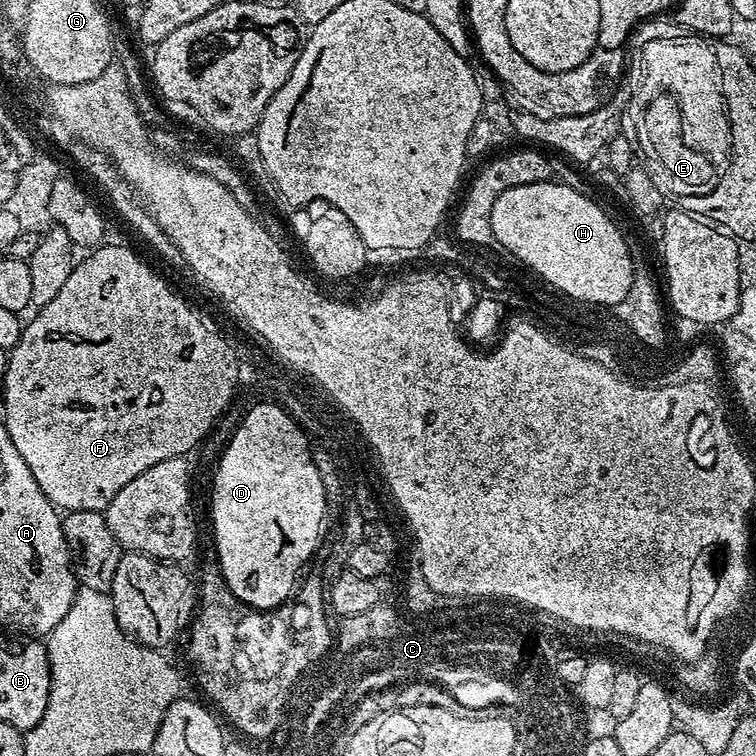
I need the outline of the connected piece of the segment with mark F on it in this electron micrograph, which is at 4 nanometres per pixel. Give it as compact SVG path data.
M105 243L94 247L87 253L84 261L73 267L70 278L66 278L66 286L50 302L39 305L36 317L24 324L24 333L10 349L6 366L6 386L2 389L4 396L4 416L2 423L6 426L8 436L14 442L14 450L22 454L22 462L30 466L30 474L34 474L34 482L46 494L46 498L57 509L65 513L90 510L103 513L108 503L142 470L150 470L154 462L162 462L175 456L187 457L188 451L207 434L212 423L224 412L224 407L238 391L237 371L238 357L232 348L212 328L204 325L204 320L147 264L139 260L128 248L120 244Z

